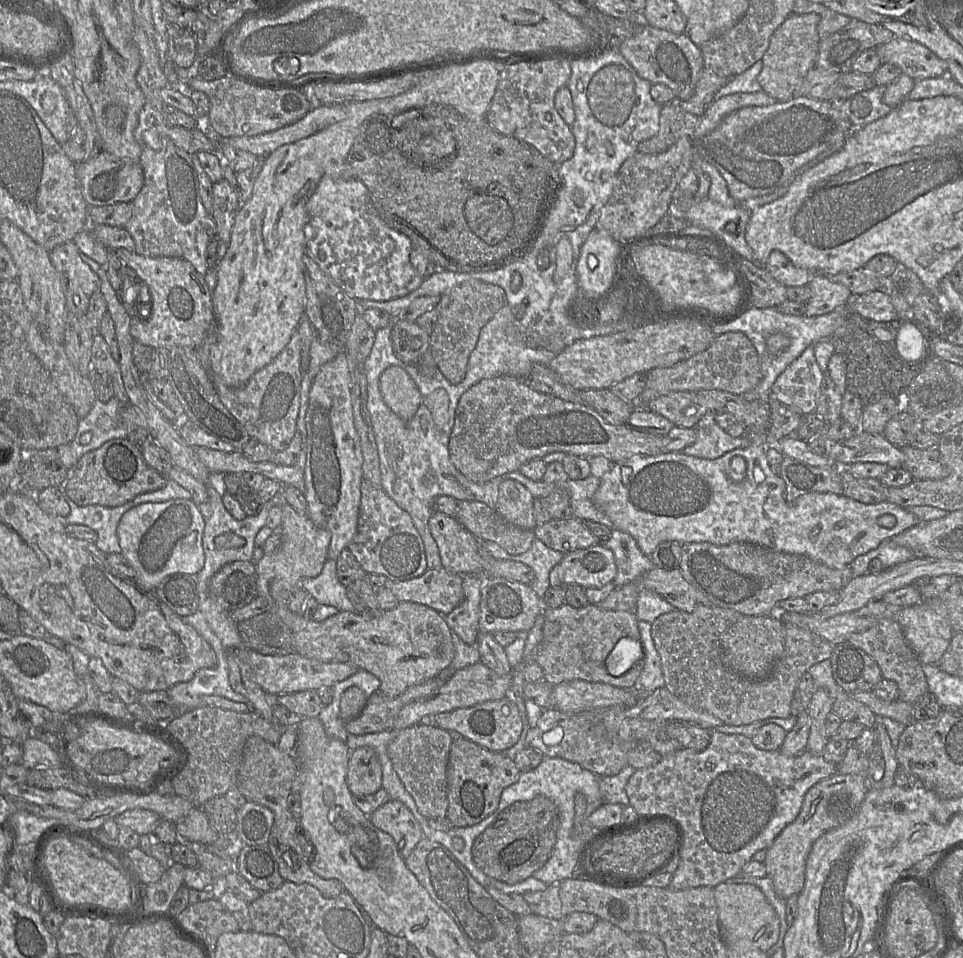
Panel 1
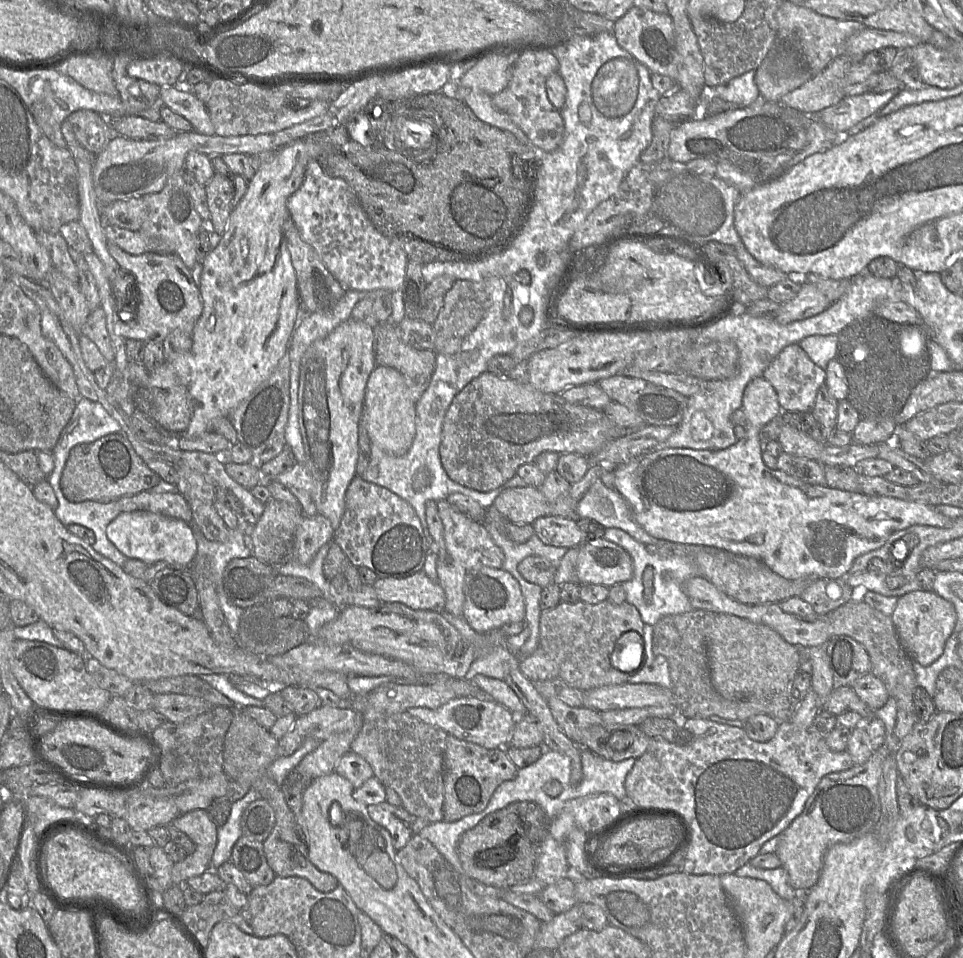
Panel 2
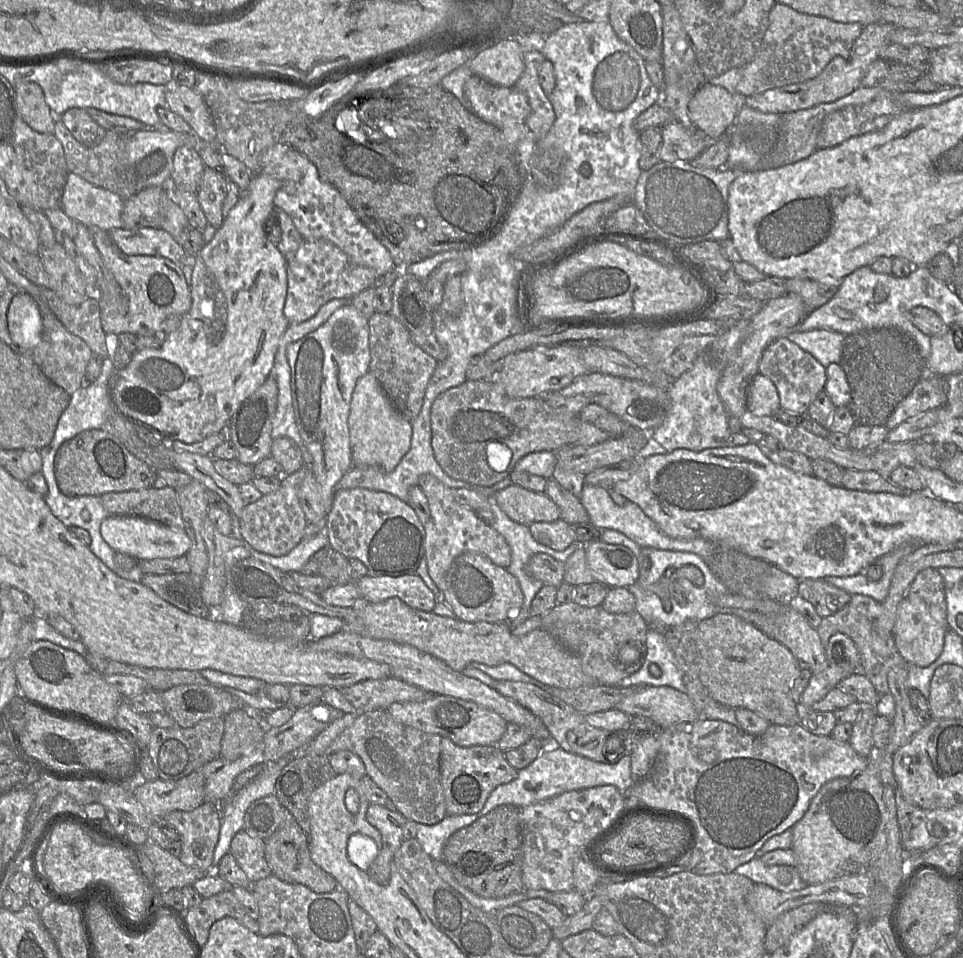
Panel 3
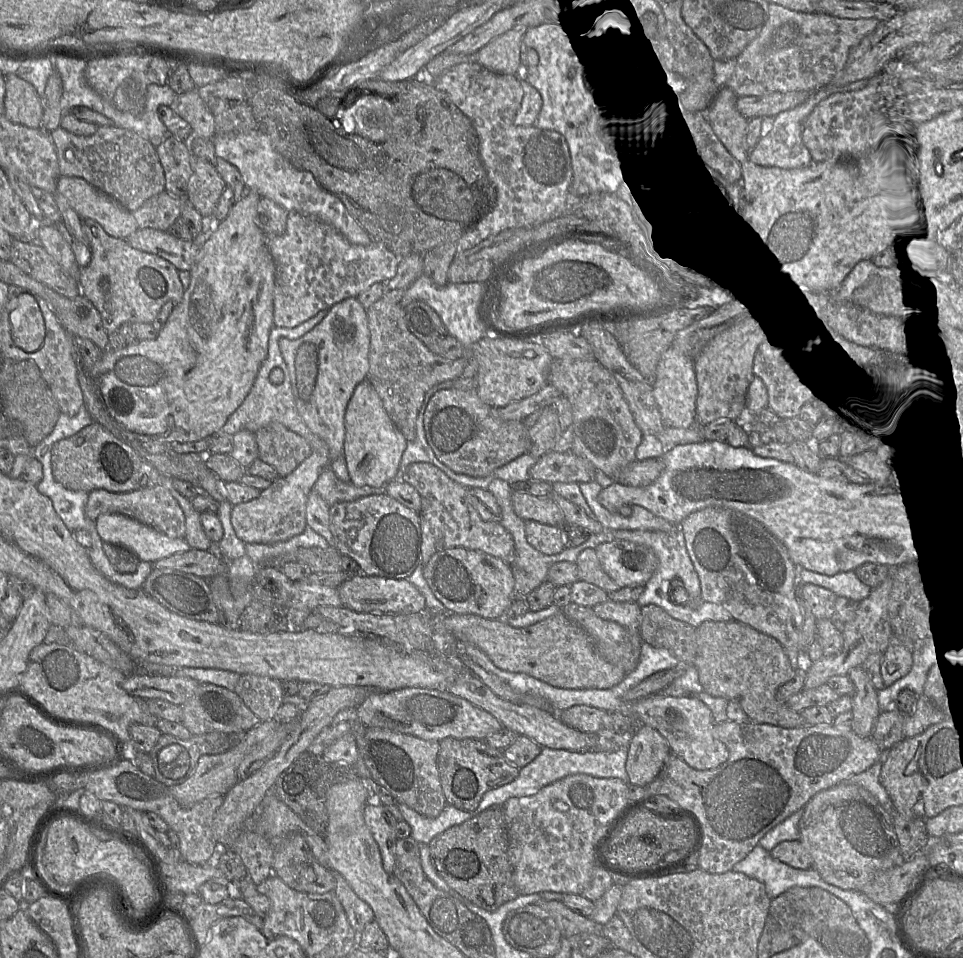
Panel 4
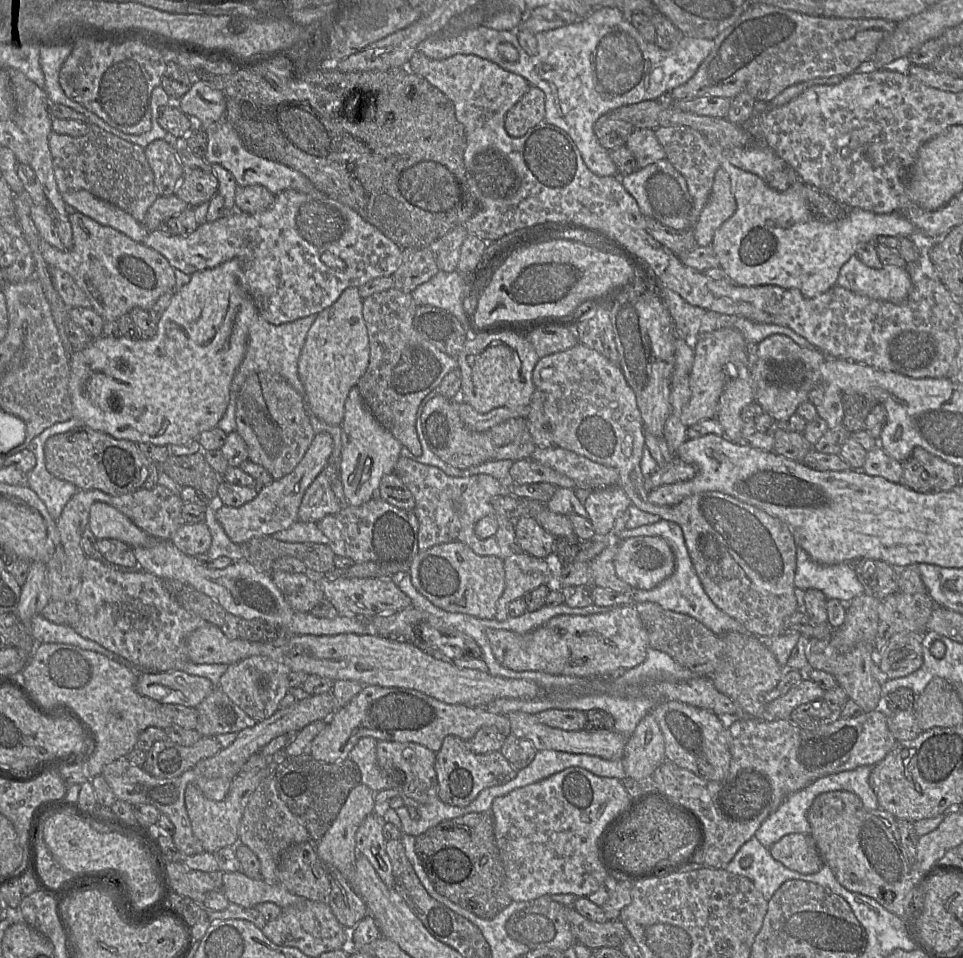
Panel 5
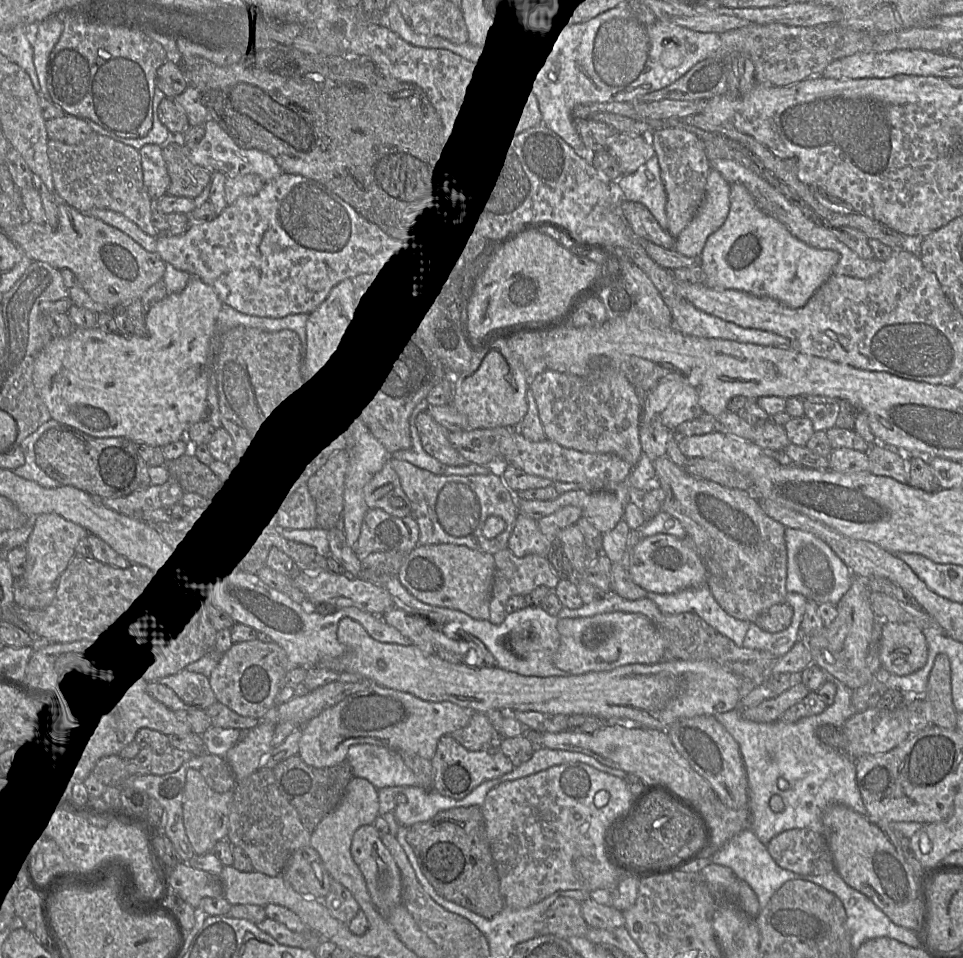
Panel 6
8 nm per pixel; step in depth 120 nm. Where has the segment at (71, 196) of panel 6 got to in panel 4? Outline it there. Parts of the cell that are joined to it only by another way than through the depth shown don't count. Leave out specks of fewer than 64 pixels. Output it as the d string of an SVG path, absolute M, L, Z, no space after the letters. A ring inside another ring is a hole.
M101 126L92 136L84 137L58 127L51 131L50 136L57 150L60 176L83 178L130 212L165 189L164 170L156 147L134 131Z

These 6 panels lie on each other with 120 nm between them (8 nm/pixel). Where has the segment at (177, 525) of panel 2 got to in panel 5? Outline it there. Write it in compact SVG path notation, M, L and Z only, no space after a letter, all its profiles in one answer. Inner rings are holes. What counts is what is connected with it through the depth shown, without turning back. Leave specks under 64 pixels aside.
M95 502L90 508L88 529L99 539L116 539L134 547L146 547L156 540L116 508Z

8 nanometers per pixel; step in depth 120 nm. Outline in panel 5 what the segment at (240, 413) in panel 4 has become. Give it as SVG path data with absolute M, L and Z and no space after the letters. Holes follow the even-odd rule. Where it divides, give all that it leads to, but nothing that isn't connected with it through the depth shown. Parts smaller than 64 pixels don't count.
M312 314L279 325L271 324L259 316L252 322L249 328L246 352L231 385L231 401L227 411L217 425L218 428L223 430L226 434L236 432L235 400L239 396L239 391L241 391L245 380L252 373L264 371L277 373L293 387L302 399L303 396L307 398L305 388L298 375L298 360L306 340L307 332L316 319L316 316L317 314Z

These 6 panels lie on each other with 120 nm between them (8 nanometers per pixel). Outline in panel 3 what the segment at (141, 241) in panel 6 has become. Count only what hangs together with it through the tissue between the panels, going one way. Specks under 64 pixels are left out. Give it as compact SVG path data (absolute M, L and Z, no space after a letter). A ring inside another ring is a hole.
M69 172L60 209L76 223L109 231L122 228L123 202L118 195Z

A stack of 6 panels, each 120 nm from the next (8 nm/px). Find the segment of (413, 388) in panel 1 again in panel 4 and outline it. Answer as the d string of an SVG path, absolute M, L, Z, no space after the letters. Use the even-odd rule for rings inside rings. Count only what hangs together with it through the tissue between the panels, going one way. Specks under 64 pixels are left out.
M367 380L359 383L348 402L345 412L345 441L342 456L345 459L350 482L356 486L383 487L399 475L399 465L407 447L407 440L400 430L394 425L383 403L372 384Z

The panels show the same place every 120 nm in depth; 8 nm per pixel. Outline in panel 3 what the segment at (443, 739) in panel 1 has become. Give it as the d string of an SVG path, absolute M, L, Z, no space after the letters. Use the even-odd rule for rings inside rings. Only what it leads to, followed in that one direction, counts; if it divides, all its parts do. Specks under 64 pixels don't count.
M384 709L358 713L353 724L346 728L326 749L324 755L348 750L360 757L365 765L366 775L382 789L394 803L398 812L407 820L434 825L446 816L444 791L441 784L440 756L442 737L429 734L396 721Z

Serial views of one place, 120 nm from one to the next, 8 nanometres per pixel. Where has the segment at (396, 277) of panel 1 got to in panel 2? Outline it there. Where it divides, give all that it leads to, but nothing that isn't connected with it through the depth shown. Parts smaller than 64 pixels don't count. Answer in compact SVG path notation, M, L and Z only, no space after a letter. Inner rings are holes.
M311 159L308 162L304 181L301 187L289 197L287 207L302 238L317 251L328 270L343 287L357 291L394 292L402 286L408 264L408 258L402 246L377 231L347 182L324 172L317 159Z

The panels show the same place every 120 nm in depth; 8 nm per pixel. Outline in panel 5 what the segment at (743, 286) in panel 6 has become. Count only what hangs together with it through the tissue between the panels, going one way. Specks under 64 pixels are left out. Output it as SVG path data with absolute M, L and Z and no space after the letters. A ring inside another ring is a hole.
M710 144L712 151L729 179L731 191L736 201L735 213L715 232L711 246L722 268L731 282L742 285L775 285L786 289L797 289L807 298L818 296L837 285L841 267L860 246L874 242L878 236L911 237L919 232L915 226L899 213L877 214L859 208L844 207L844 216L829 220L817 212L807 199L807 189L812 187L798 181L784 192L769 187L760 177L733 166L719 145Z

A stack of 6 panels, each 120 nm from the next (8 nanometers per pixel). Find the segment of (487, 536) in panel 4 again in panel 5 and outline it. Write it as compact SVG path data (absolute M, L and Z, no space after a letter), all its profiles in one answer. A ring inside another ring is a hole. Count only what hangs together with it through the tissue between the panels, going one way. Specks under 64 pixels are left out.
M402 456L396 462L394 473L410 490L415 500L413 512L418 519L419 552L454 541L465 543L477 555L492 555L502 560L518 551L515 521L499 514L491 504L495 496L505 493L504 482L483 473L464 477L449 476L435 466L425 465ZM487 515L495 518L498 528L489 538L480 538L475 533L475 525Z

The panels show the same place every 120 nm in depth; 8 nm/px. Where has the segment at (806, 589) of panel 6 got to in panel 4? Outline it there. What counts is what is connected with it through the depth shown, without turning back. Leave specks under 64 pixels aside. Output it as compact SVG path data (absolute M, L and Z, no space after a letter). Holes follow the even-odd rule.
M800 567L800 578L802 584L818 585L839 597L846 597L857 602L866 599L872 591L872 588L858 578L855 571L840 572L828 576Z

